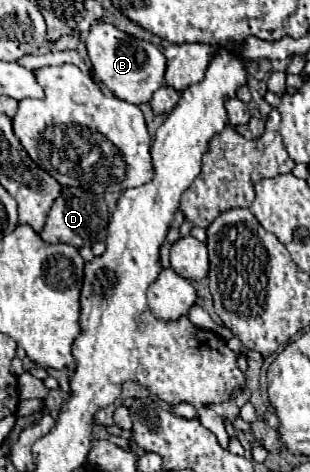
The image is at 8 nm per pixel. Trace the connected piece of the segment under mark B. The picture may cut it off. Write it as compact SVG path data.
M111 23L93 25L85 43L97 77L115 97L133 105L141 105L147 103L151 95L163 85L165 55L153 43L127 35Z

